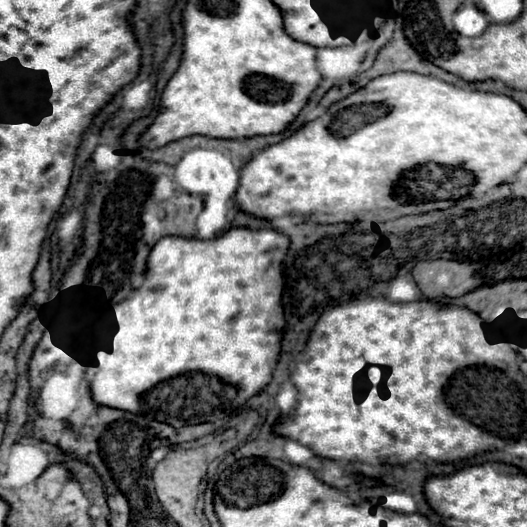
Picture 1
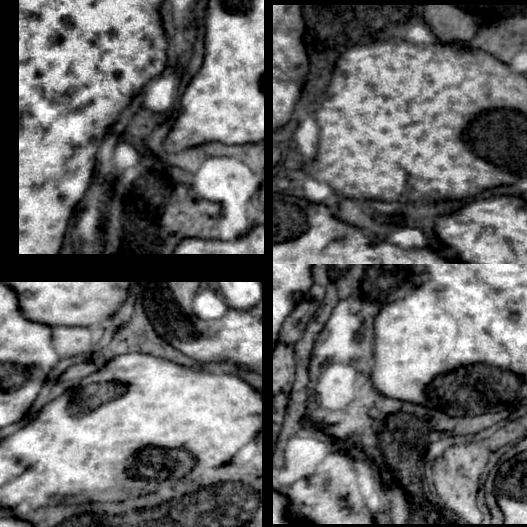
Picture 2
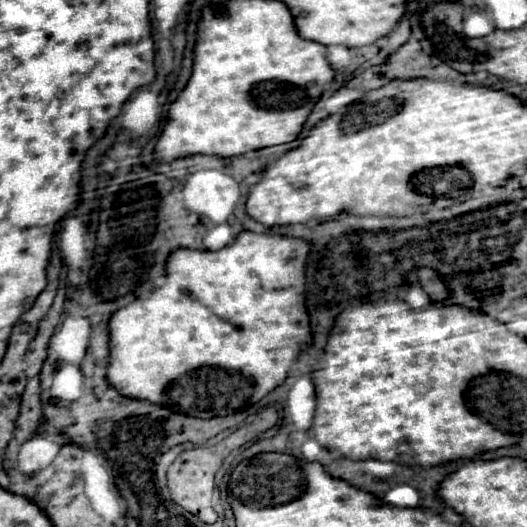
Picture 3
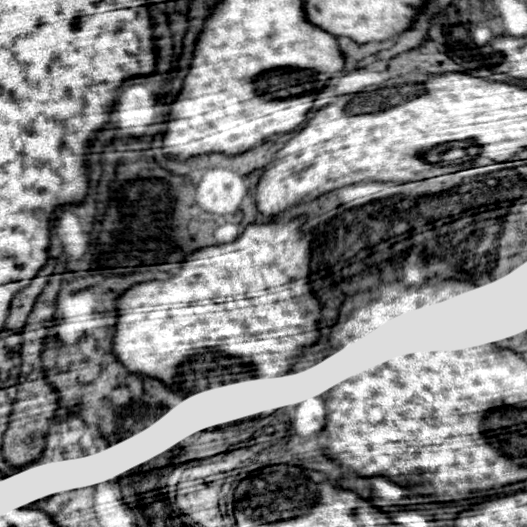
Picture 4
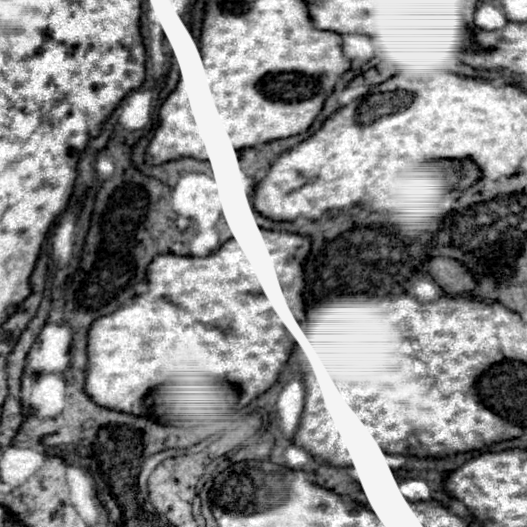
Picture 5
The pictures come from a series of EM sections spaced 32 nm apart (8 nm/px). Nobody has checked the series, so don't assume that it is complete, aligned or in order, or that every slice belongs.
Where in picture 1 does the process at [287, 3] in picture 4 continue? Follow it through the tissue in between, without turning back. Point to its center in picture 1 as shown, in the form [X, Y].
[244, 76]

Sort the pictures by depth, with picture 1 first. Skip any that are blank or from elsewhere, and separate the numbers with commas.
1, 2, 5, 3, 4

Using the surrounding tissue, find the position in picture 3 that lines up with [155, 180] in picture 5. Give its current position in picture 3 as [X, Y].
[161, 177]

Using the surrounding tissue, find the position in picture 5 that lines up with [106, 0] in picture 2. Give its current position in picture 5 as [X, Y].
[84, 11]

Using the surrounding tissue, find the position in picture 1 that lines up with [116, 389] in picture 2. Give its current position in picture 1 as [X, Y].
[385, 109]

